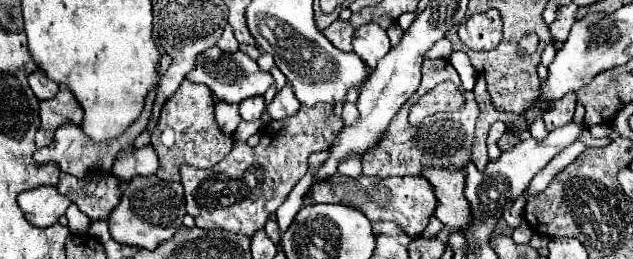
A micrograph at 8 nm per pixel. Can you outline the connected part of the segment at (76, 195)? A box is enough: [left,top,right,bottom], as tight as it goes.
[58,173,120,221]

